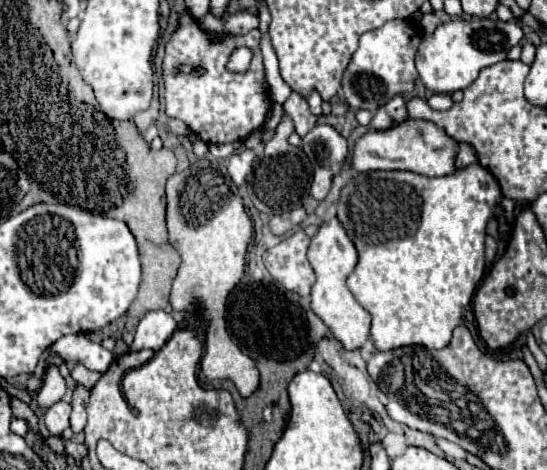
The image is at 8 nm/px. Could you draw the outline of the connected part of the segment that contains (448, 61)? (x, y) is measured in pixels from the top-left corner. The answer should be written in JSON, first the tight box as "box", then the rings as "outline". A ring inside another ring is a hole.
{"box":[415,18,523,94],"outline":[[[471,18],[471,20],[449,20],[435,28],[433,34],[421,38],[415,66],[419,72],[419,80],[427,90],[435,94],[451,94],[455,90],[465,90],[477,78],[479,70],[501,62],[507,58],[511,46],[519,44],[523,38],[523,30],[517,22],[501,22],[493,18]]]}

